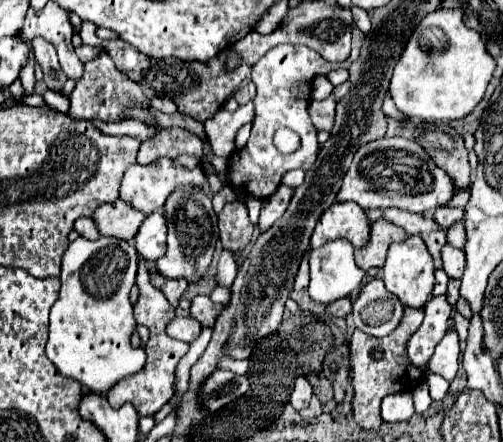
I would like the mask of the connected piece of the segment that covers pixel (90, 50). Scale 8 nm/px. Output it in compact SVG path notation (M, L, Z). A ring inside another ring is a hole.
M82 44L82 46L74 48L74 50L76 50L76 56L80 58L80 62L82 62L82 64L86 64L86 62L90 62L90 60L98 58L98 56L100 56L100 52L102 52L98 46L86 46L86 44Z

